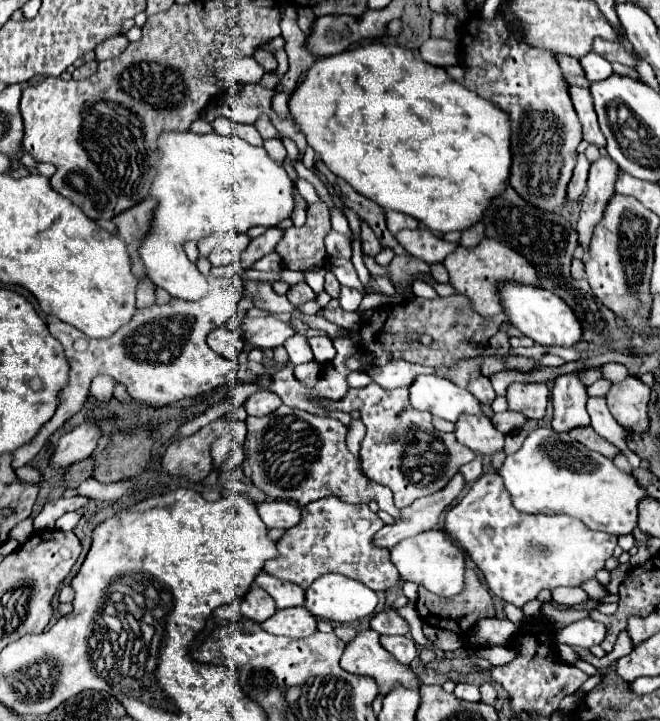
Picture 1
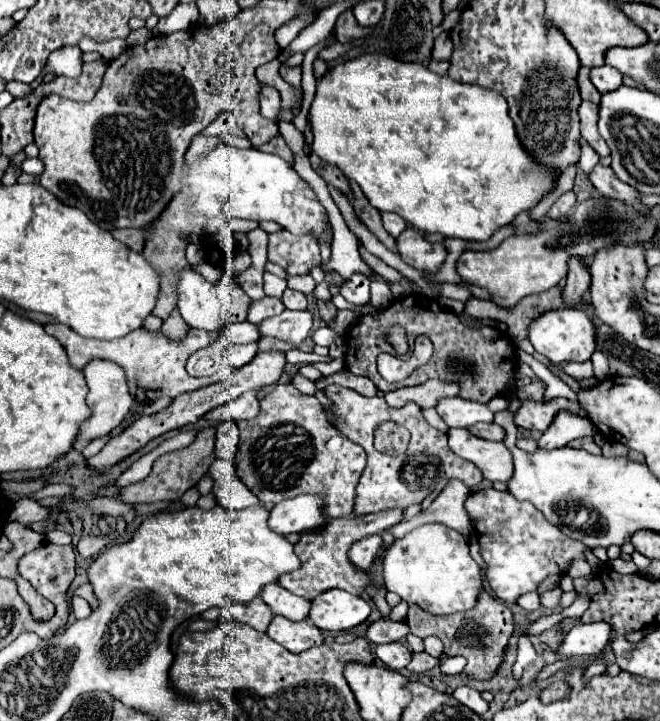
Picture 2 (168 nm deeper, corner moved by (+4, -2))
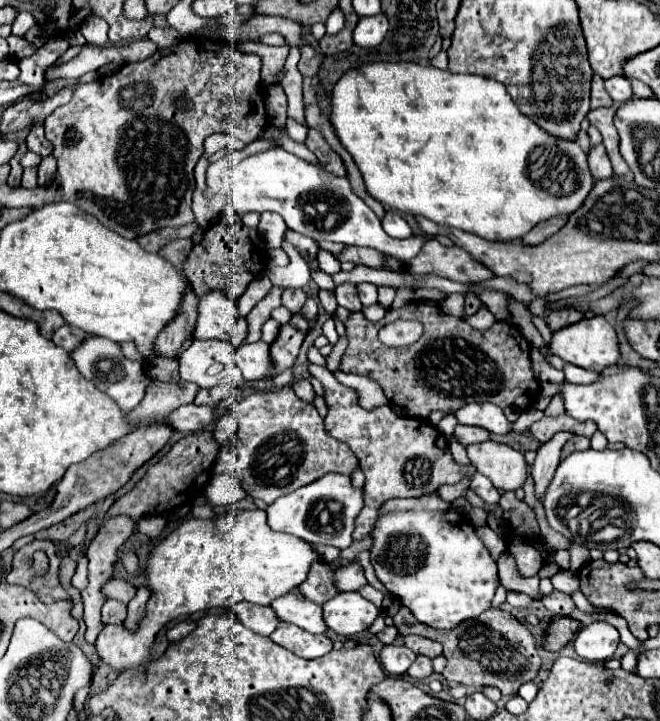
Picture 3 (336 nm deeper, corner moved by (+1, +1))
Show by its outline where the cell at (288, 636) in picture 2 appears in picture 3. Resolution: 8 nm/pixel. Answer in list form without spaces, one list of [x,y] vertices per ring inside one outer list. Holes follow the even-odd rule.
[[[283,621],[271,633],[271,639],[303,659],[317,659],[333,649],[333,643],[327,635],[313,635],[297,625],[289,625]]]

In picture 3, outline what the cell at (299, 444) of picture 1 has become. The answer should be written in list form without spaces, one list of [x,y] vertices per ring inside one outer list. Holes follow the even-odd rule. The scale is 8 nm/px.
[[[291,385],[269,393],[251,393],[235,403],[231,411],[239,421],[237,435],[241,439],[235,479],[253,499],[263,499],[271,505],[277,497],[309,485],[327,473],[351,477],[359,469],[359,459],[349,445],[325,431],[323,417],[311,403],[299,399]]]

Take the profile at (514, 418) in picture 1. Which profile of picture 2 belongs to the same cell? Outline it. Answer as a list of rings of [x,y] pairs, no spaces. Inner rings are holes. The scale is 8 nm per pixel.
[[[484,422],[474,424],[474,426],[468,428],[468,432],[474,434],[474,436],[480,436],[482,440],[492,440],[492,442],[500,442],[506,436],[504,428],[498,426],[498,424],[494,424],[494,422],[490,422],[490,424],[484,424]]]

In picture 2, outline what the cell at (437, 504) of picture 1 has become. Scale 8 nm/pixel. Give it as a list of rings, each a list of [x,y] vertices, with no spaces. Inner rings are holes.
[[[374,534],[374,536],[368,536],[368,538],[362,538],[362,540],[354,542],[354,546],[350,546],[350,552],[348,552],[354,568],[362,568],[362,572],[368,572],[380,544],[382,544],[380,534]]]

